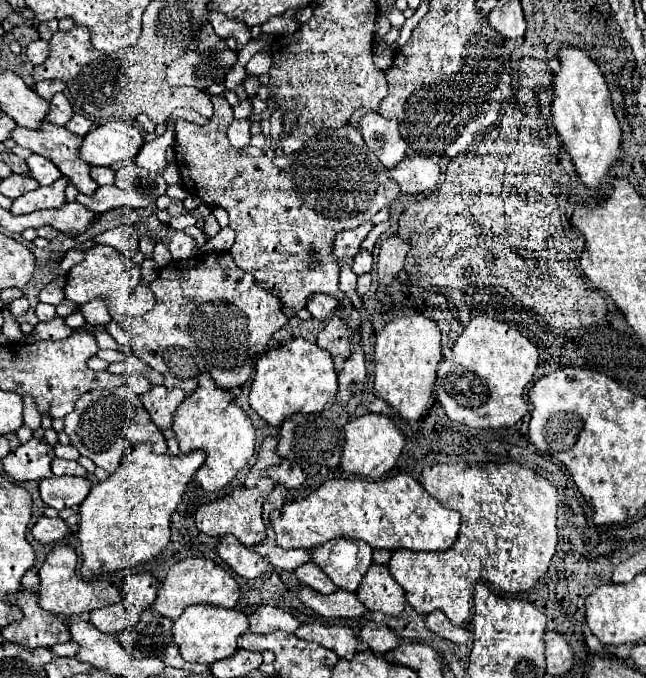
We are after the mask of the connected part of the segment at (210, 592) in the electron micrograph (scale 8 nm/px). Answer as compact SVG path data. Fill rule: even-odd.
M186 558L168 570L164 582L158 588L156 602L150 608L174 620L184 612L184 608L192 604L214 604L222 608L234 608L238 602L238 594L240 594L238 582L222 566L214 564L208 558Z

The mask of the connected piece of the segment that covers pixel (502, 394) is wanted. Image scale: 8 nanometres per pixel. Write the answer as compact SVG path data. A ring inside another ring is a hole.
M488 316L472 318L458 336L452 358L438 364L436 396L446 416L472 428L514 426L526 412L524 388L538 366L536 346L512 324Z

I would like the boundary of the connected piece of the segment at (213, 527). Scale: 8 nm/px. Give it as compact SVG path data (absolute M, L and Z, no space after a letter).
M260 478L258 484L250 490L244 488L244 486L234 488L228 496L220 498L220 500L214 500L210 504L204 504L196 510L196 514L194 514L196 528L200 532L208 534L208 536L218 536L218 538L224 538L226 534L232 534L244 546L258 544L260 540L266 538L266 526L264 526L264 520L262 520L262 504L264 504L266 496L272 492L272 488L274 488L274 482L270 478Z

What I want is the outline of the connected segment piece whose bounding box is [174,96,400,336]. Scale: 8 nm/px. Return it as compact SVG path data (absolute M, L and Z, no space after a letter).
M212 96L214 116L208 124L198 126L186 120L176 120L176 162L180 168L182 186L208 206L220 206L230 216L230 228L236 232L236 242L230 248L230 254L238 268L252 274L258 284L276 290L282 306L292 308L294 312L306 308L308 296L316 292L330 294L338 298L342 320L348 330L358 336L360 330L350 318L352 302L338 288L340 264L332 254L332 242L338 232L356 228L362 222L370 220L378 210L390 206L398 196L400 188L386 174L384 164L368 150L360 130L352 124L344 124L336 130L322 130L314 138L308 138L304 146L292 154L280 154L274 158L258 156L248 158L234 146L230 146L226 130L234 120L234 110L224 96Z

